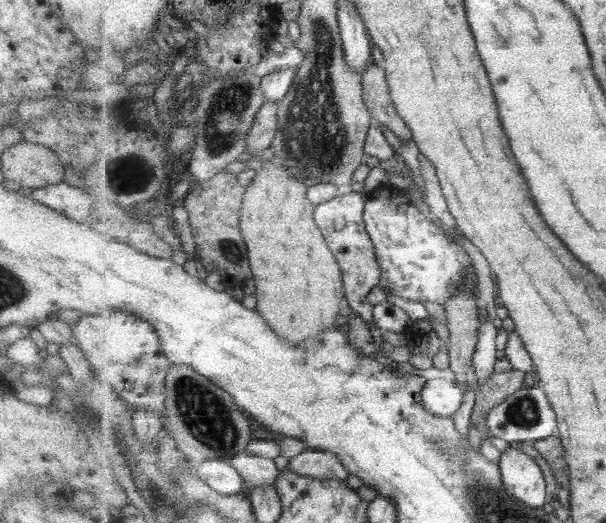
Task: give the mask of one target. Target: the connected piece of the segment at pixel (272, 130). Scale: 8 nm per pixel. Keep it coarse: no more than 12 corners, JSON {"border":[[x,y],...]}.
{"border":[[279,102],[257,114],[247,152],[261,156],[279,134]]}

